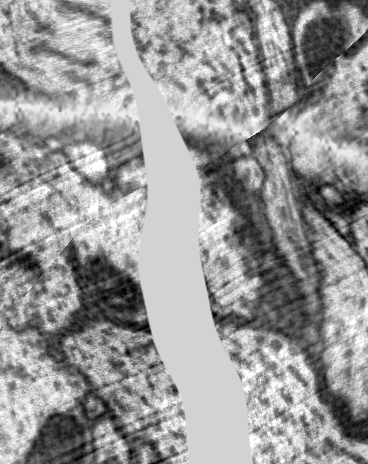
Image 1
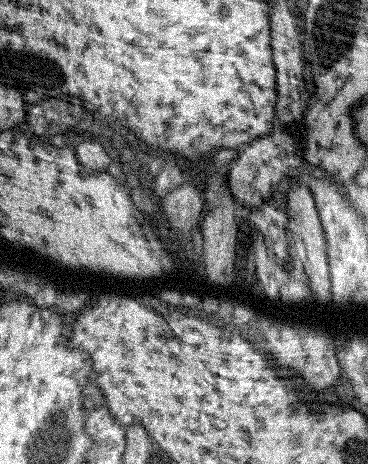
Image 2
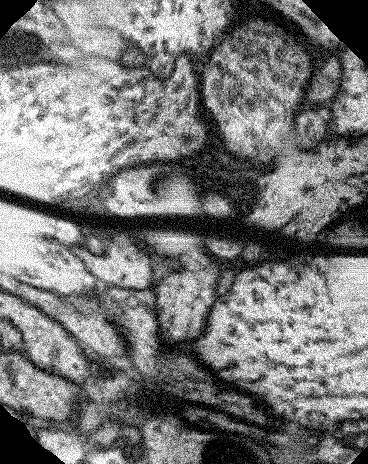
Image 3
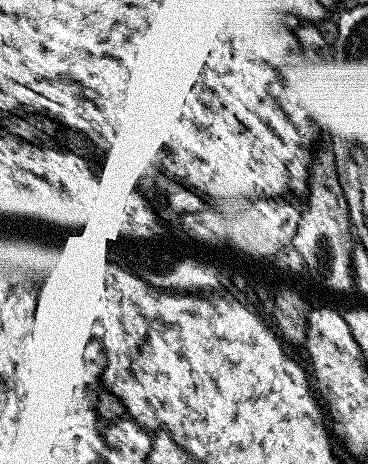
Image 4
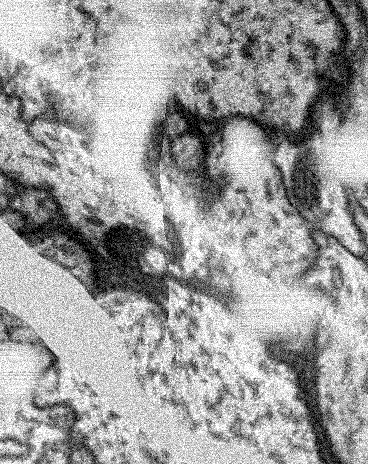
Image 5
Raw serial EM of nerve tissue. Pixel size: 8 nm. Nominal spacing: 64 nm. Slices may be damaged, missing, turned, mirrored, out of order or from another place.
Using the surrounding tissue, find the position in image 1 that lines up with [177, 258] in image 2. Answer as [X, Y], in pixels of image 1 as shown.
[240, 212]

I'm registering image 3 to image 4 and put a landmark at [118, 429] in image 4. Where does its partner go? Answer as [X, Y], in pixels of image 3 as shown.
[113, 43]

